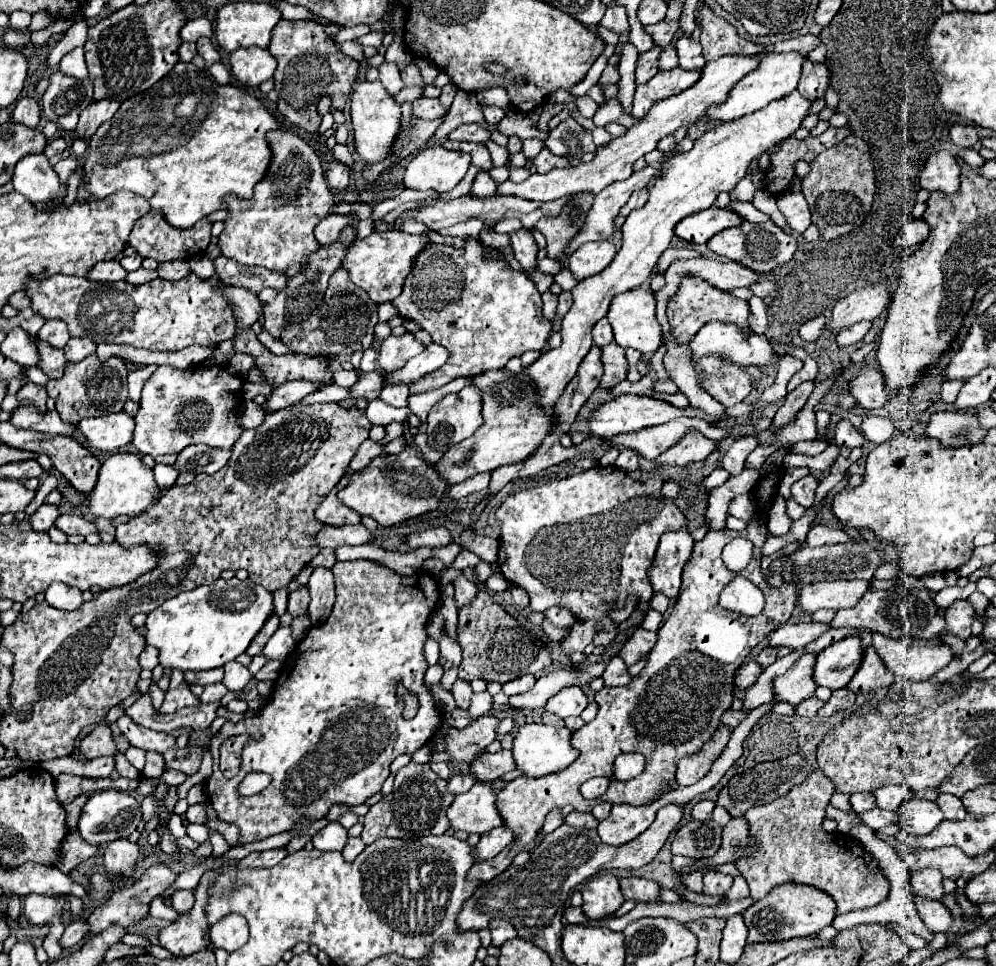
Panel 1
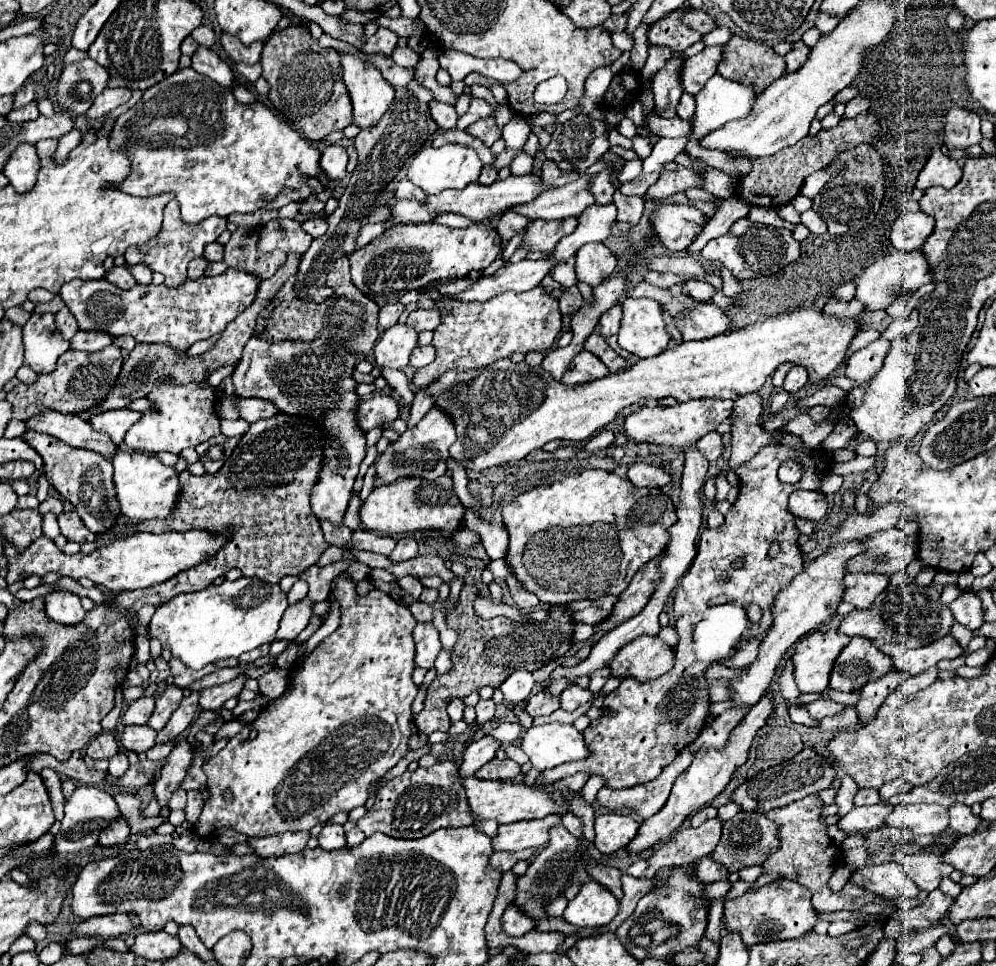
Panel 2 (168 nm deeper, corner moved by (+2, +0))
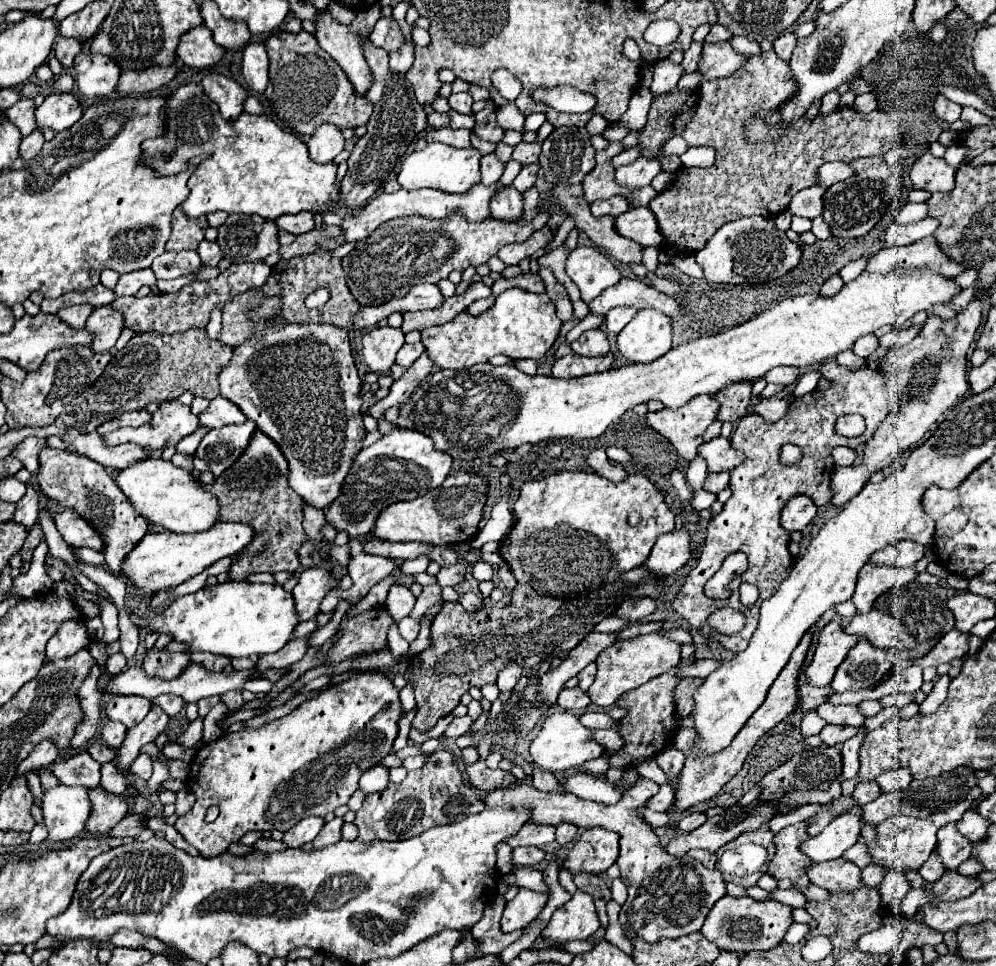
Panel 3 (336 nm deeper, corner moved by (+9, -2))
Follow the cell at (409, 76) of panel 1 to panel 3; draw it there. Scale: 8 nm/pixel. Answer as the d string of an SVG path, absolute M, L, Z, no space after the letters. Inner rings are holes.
M380 18L370 34L370 40L372 40L372 44L384 48L388 54L396 52L396 48L400 48L400 44L404 44L404 36L392 18Z

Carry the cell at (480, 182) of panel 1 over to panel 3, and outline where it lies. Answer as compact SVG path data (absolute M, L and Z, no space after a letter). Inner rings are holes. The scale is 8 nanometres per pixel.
M494 154L482 156L480 174L482 174L482 184L484 184L484 186L490 186L490 184L498 182L502 170L504 170L504 164L502 164L500 160L494 160Z

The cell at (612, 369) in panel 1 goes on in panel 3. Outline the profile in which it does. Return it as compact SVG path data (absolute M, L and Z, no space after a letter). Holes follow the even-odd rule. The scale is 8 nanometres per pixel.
M588 330L584 332L578 340L574 340L570 344L572 352L582 354L582 356L606 356L610 352L610 344L608 338L602 330Z

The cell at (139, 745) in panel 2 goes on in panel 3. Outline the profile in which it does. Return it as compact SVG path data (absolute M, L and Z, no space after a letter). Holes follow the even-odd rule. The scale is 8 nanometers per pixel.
M108 722L104 728L102 728L102 740L112 746L114 750L120 748L120 744L124 742L124 736L126 736L126 726L120 724L120 722Z

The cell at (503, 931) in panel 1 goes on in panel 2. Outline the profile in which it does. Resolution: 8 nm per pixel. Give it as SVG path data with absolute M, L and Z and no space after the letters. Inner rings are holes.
M509 906L503 914L503 932L509 936L527 934L529 930L533 930L533 926L535 926L535 920L531 920L531 916L521 912L517 906Z

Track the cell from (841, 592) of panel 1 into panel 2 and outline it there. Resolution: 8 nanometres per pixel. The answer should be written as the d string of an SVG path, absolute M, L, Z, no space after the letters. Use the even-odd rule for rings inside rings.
M849 574L849 578L851 578L851 582L847 582L843 602L849 602L861 610L867 610L867 606L871 606L873 600L889 584L887 574Z

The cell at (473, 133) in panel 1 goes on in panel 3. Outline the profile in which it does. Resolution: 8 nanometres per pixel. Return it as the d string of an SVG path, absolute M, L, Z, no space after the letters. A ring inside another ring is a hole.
M488 100L487 106L474 114L476 118L476 124L474 124L474 130L472 134L476 134L480 140L490 140L490 142L500 142L502 136L504 136L504 130L498 126L496 122L495 104L492 104L492 100Z

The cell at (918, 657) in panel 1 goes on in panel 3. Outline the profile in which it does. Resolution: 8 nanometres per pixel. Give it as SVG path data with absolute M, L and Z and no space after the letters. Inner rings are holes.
M954 628L928 654L918 658L918 664L922 668L928 668L928 666L946 664L946 662L950 662L954 658L962 658L968 652L968 642L966 640L968 640L968 636Z

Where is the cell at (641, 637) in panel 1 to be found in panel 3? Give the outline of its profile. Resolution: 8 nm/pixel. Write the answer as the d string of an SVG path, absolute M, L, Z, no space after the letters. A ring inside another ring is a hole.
M644 634L644 636L616 642L616 644L612 644L612 648L606 648L596 658L598 674L596 674L594 684L588 690L588 696L594 704L608 708L618 700L620 694L634 690L634 688L642 686L644 682L668 672L678 662L680 662L680 644L672 642L668 638L662 638L660 634Z

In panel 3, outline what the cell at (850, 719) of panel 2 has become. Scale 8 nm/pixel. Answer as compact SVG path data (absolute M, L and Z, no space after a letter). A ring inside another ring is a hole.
M826 724L820 732L820 738L826 746L834 746L840 742L846 742L848 738L852 738L858 732L858 728L854 726L834 726L834 724Z

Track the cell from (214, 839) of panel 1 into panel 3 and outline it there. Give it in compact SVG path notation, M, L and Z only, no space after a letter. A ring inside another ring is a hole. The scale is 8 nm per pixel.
M260 838L260 840L254 844L254 850L256 850L256 852L278 852L278 850L284 850L284 844L278 842L278 840L272 840L272 838L268 838L268 840Z

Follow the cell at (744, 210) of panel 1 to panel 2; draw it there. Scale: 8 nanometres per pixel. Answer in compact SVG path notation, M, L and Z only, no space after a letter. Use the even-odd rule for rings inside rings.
M791 204L780 206L779 208L775 208L774 210L780 218L794 225L801 222L800 214L796 212L796 210L793 208L793 206L791 206Z

